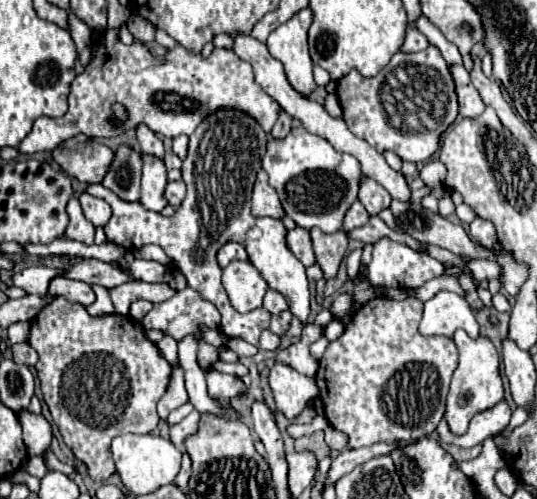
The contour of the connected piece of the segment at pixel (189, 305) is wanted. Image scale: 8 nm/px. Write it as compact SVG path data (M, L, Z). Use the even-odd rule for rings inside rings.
M186 287L172 299L154 305L142 323L146 329L160 329L180 341L188 333L194 333L198 339L198 325L218 327L220 319L222 315L218 315L218 309L212 303L206 303L192 287Z

